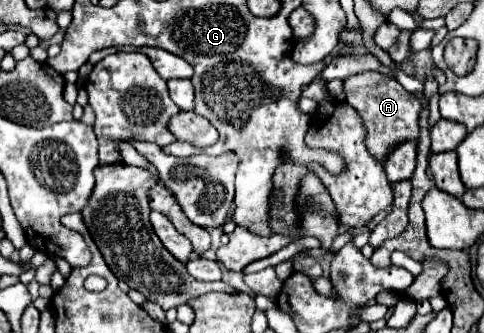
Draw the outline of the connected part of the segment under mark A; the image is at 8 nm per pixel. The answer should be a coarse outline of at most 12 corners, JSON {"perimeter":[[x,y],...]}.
{"perimeter":[[383,73],[343,79],[379,163],[419,139],[423,105]]}

